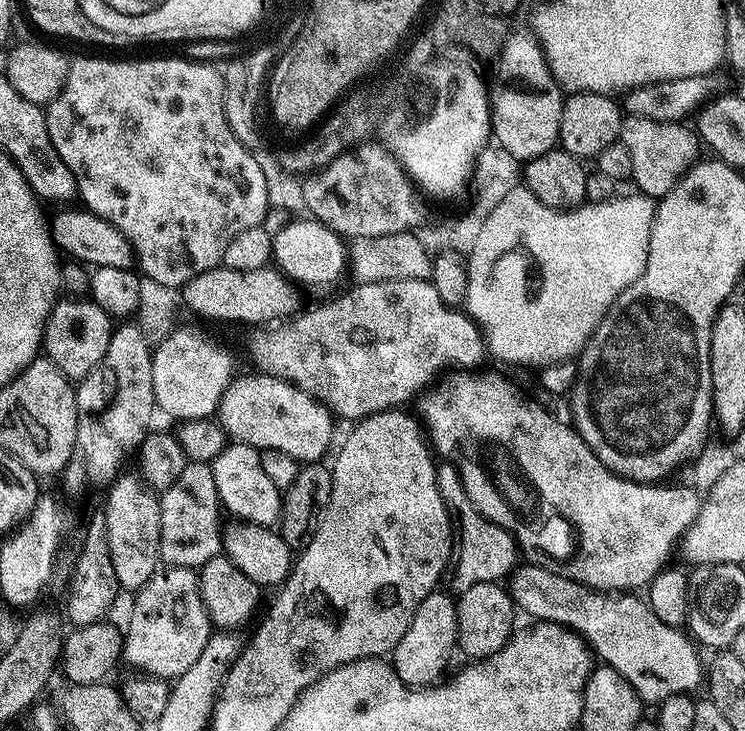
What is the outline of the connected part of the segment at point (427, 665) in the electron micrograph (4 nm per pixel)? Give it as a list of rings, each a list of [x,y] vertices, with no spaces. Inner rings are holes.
[[[437,590],[422,598],[414,618],[390,653],[390,663],[398,678],[408,688],[427,688],[445,675],[444,667],[452,656],[456,642],[456,600],[447,591]]]

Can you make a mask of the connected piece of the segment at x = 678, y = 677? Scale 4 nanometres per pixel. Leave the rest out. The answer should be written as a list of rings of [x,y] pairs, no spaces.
[[[524,562],[524,565],[521,563],[507,577],[506,589],[512,597],[513,605],[519,611],[521,608],[526,615],[532,616],[528,618],[536,622],[549,620],[552,624],[562,624],[585,637],[589,649],[599,659],[601,656],[604,659],[601,661],[607,667],[618,670],[618,674],[622,674],[622,678],[626,678],[626,682],[630,682],[632,689],[639,694],[641,701],[659,702],[679,692],[692,694],[695,693],[695,688],[702,684],[702,666],[700,670],[700,656],[696,653],[697,645],[683,631],[666,626],[662,618],[658,618],[658,614],[654,614],[641,597],[640,600],[636,597],[639,595],[605,594],[603,591],[588,588],[545,568],[539,568],[537,564],[531,562]]]

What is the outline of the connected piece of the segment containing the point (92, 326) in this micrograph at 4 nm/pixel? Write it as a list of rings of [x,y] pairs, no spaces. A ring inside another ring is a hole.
[[[91,299],[64,300],[52,305],[52,312],[44,327],[44,343],[42,352],[47,359],[62,370],[62,374],[73,382],[79,382],[102,362],[106,354],[106,346],[110,346],[110,338],[114,331],[113,321]]]

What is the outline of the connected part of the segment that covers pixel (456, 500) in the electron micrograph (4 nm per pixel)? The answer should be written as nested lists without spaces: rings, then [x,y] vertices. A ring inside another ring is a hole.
[[[447,471],[439,473],[438,487],[442,502],[448,505],[448,511],[454,514],[455,523],[458,525],[458,543],[454,548],[454,563],[450,568],[450,576],[452,572],[451,591],[459,594],[470,590],[470,586],[478,586],[478,582],[498,582],[507,577],[517,565],[518,545],[515,536],[487,520],[483,513],[469,502],[455,471]]]

